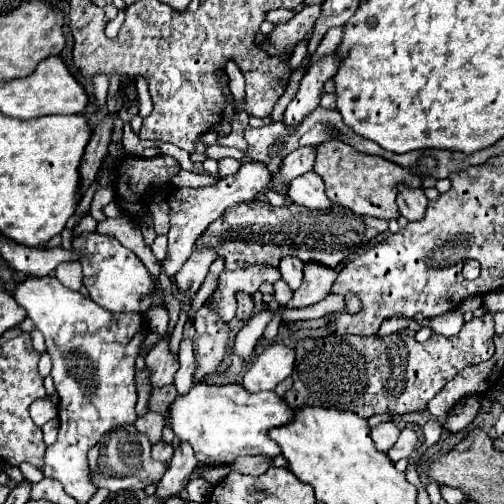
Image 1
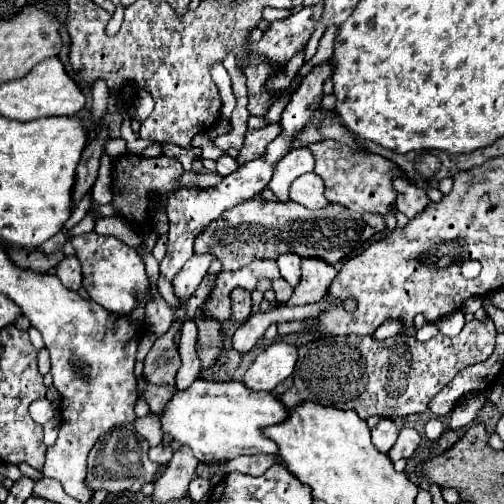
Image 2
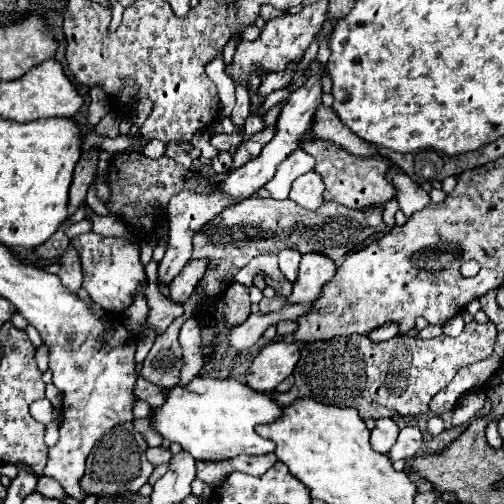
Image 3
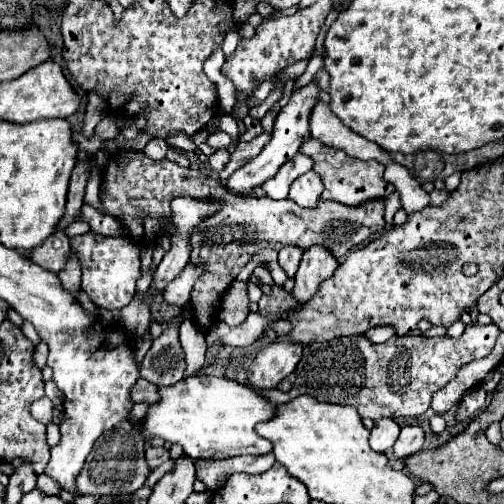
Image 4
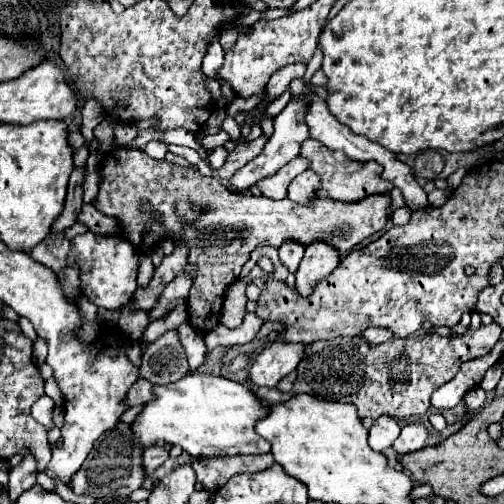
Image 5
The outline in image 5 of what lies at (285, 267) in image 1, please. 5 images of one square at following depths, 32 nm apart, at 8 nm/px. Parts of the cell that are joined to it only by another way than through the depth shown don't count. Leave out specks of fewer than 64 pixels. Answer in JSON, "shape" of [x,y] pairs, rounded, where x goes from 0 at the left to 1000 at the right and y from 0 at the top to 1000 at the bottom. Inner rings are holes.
{"shape":[[[567,476],[556,492],[556,516],[563,528],[571,528],[575,540],[587,540],[599,508],[603,508],[603,484],[587,484],[587,476]]]}

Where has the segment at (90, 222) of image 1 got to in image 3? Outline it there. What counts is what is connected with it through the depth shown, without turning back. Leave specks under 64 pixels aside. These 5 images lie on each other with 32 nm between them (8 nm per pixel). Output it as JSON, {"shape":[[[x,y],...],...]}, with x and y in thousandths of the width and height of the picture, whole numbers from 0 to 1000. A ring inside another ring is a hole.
{"shape":[[[163,437],[163,440],[147,440],[147,444],[139,444],[135,452],[131,452],[131,468],[135,472],[147,472],[147,468],[159,468],[159,464],[167,464],[167,460],[179,460],[179,437]]]}

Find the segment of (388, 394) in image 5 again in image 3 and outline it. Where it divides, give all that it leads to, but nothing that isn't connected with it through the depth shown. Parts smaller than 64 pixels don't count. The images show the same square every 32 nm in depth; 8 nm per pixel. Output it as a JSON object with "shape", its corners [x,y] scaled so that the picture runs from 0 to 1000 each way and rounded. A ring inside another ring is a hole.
{"shape":[[[976,639],[925,643],[909,671],[869,667],[837,675],[829,667],[790,663],[766,679],[738,679],[730,667],[698,663],[659,675],[619,679],[599,687],[599,710],[583,730],[583,766],[556,782],[536,778],[540,794],[556,806],[579,802],[587,790],[611,786],[659,806],[698,806],[714,829],[782,829],[782,825],[833,825],[849,817],[849,802],[917,726],[960,714],[980,694],[988,655]]]}

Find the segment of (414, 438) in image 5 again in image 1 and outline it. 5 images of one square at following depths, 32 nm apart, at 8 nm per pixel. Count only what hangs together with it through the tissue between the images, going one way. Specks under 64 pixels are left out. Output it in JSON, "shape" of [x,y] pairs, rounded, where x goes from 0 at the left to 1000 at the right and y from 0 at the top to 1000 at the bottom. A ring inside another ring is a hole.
{"shape":[[[802,849],[794,857],[794,865],[790,865],[790,877],[770,893],[774,913],[786,917],[794,909],[813,909],[817,897],[829,889],[829,877],[833,877],[829,873],[829,861],[821,853],[813,853],[813,849]]]}

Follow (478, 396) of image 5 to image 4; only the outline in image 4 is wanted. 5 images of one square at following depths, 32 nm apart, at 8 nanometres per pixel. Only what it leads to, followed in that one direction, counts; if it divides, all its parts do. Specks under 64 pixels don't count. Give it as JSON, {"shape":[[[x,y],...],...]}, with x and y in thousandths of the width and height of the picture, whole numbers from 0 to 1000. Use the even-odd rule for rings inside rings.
{"shape":[[[950,768],[929,776],[915,794],[915,806],[905,821],[907,835],[925,835],[960,810],[966,778]]]}

